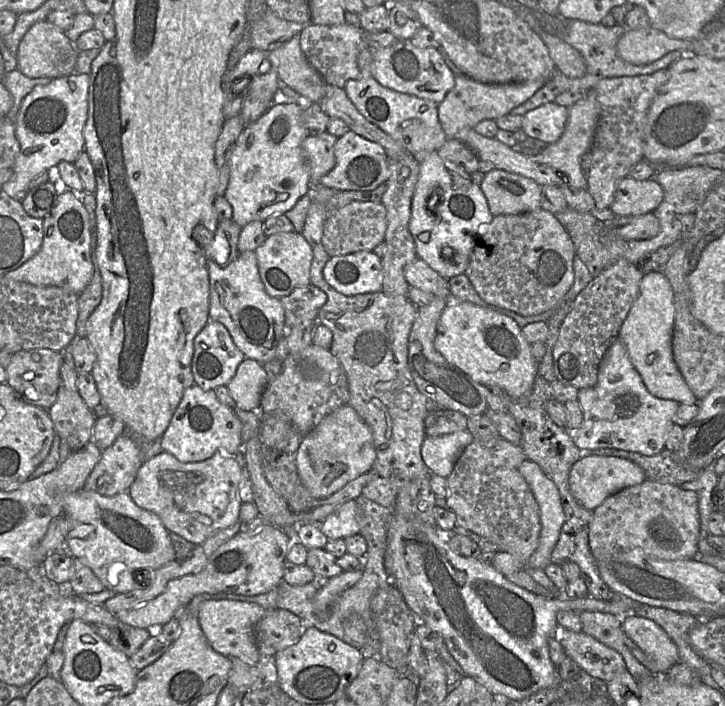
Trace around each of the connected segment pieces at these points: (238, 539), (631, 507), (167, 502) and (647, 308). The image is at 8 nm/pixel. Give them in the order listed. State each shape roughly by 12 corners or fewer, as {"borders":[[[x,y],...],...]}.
{"borders":[[[269,523],[240,531],[199,572],[113,615],[164,625],[197,595],[255,596],[283,580],[293,541]],[[650,479],[593,510],[595,561],[696,558],[694,491]],[[144,461],[128,493],[195,545],[239,521],[243,467]],[[641,279],[620,327],[653,396],[698,404],[673,358],[674,294]]]}

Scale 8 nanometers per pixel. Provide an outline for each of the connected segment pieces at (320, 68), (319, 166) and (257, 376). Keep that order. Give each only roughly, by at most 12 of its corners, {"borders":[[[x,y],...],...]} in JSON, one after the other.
{"borders":[[[307,24],[299,34],[309,64],[326,84],[360,78],[364,30]],[[309,134],[302,148],[310,166],[310,187],[335,166],[338,137]],[[245,357],[227,384],[239,409],[260,415],[264,365]]]}

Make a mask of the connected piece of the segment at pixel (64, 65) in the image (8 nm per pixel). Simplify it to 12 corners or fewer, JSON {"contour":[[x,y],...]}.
{"contour":[[35,23],[19,43],[17,69],[31,78],[75,73],[64,31]]}

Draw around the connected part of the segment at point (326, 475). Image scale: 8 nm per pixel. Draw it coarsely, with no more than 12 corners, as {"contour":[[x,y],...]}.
{"contour":[[350,405],[296,452],[302,484],[326,498],[371,470],[369,426]]}

